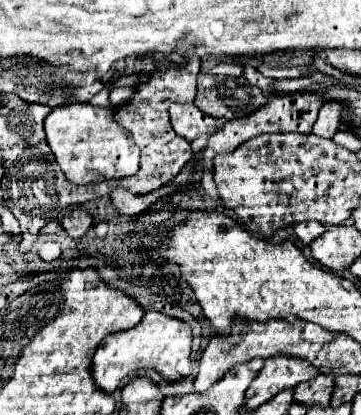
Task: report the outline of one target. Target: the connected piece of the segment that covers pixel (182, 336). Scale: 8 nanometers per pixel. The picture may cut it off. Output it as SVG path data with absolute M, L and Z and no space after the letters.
M149 311L141 319L141 323L133 329L113 333L101 341L97 347L93 361L91 361L91 373L95 379L95 385L105 391L113 393L119 389L121 381L129 377L137 369L155 369L165 377L165 381L175 383L191 375L191 329L187 323L167 317L163 313Z

